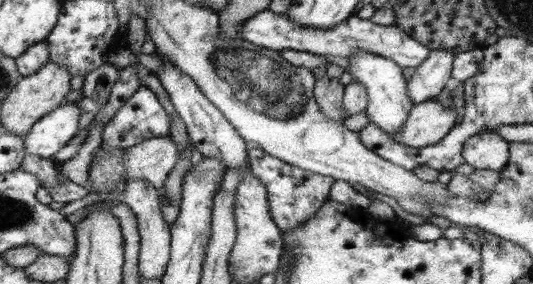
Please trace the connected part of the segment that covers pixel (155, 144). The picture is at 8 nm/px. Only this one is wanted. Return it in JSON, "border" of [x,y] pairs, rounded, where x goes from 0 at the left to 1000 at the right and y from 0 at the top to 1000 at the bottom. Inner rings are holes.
{"border":[[[295,486],[246,514],[233,535],[236,641],[272,634],[302,662],[334,567],[332,514],[323,489]]]}

